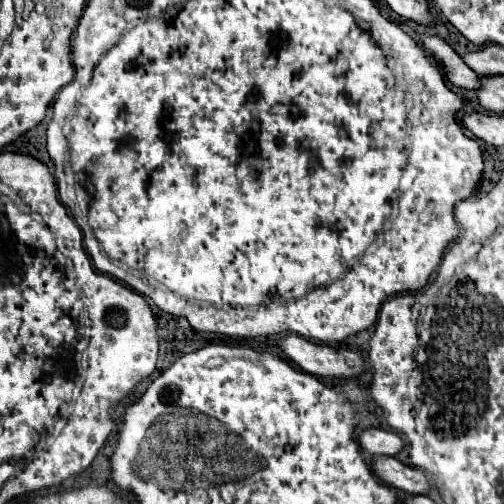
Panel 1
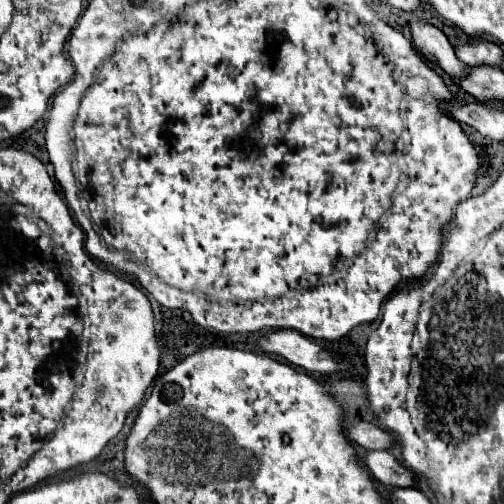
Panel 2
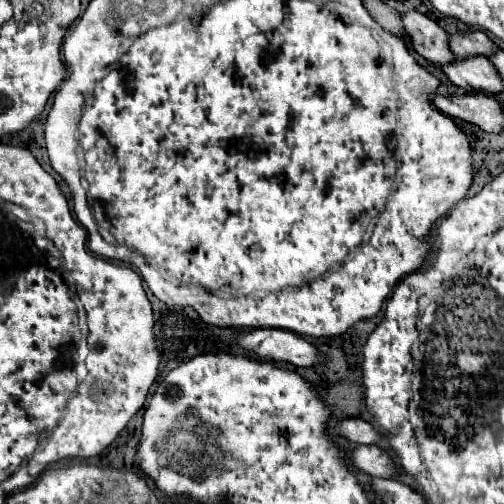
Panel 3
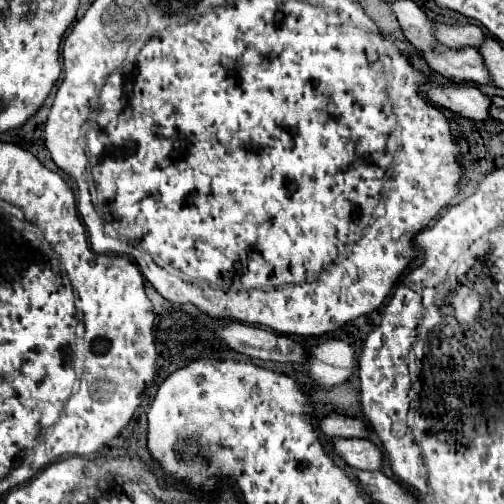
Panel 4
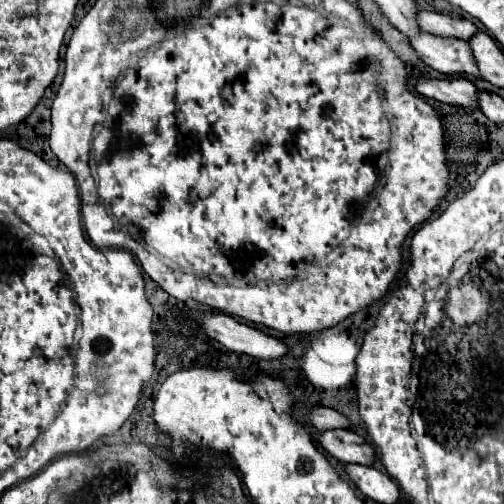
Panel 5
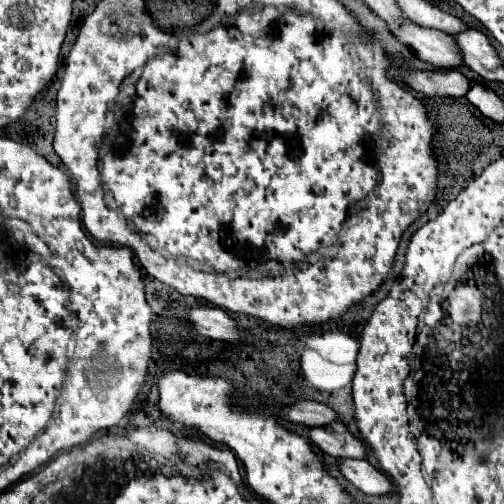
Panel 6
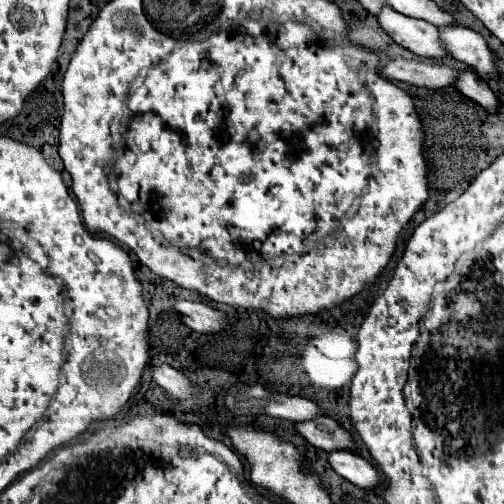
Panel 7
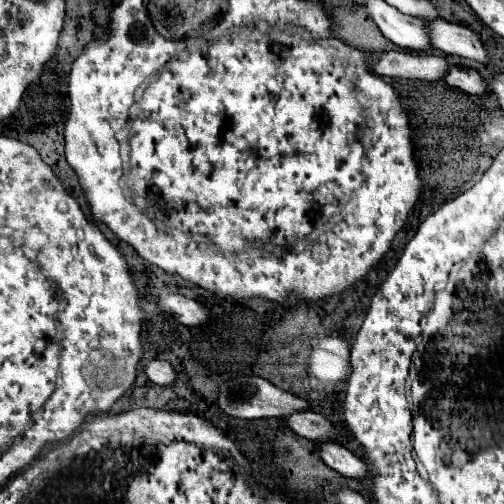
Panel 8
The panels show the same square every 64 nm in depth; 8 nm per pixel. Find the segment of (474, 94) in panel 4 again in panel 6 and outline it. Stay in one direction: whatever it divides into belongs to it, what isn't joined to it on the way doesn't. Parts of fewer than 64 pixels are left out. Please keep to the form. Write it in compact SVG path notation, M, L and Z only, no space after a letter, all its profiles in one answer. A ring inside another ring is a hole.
M398 70L398 72L404 76L410 88L426 96L462 98L470 90L470 80L462 76L458 70L432 70L432 72Z

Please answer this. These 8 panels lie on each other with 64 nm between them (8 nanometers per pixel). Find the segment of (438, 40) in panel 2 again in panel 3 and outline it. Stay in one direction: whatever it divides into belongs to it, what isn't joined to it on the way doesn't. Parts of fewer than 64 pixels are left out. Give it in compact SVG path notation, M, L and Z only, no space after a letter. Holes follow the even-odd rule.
M410 10L402 16L404 30L412 42L412 48L436 66L454 62L454 54L448 48L448 34L428 16L418 10Z

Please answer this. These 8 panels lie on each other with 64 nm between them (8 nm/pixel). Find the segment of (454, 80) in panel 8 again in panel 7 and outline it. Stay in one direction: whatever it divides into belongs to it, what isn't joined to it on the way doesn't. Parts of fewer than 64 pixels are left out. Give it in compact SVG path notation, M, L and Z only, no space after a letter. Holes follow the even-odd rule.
M474 70L462 72L454 86L456 86L466 98L470 98L472 102L480 104L486 112L498 114L498 110L500 110L500 100L496 98L496 94L490 90L490 86L488 86Z

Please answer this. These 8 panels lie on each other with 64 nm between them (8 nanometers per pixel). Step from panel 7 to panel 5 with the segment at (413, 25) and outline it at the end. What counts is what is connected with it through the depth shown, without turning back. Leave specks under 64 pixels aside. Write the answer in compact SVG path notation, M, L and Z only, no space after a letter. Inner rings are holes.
M420 32L420 36L412 38L412 48L430 68L438 70L444 76L474 76L482 78L478 64L472 56L472 48L464 40L430 36L428 32Z

